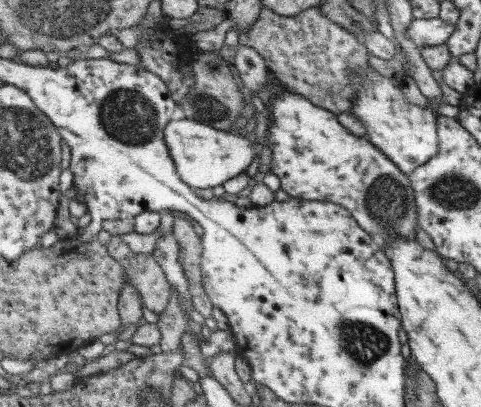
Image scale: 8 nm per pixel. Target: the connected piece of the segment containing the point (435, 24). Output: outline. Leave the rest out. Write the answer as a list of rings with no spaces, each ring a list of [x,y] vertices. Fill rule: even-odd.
[[[442,18],[413,19],[407,27],[407,36],[419,48],[446,44],[457,24],[447,24]]]

